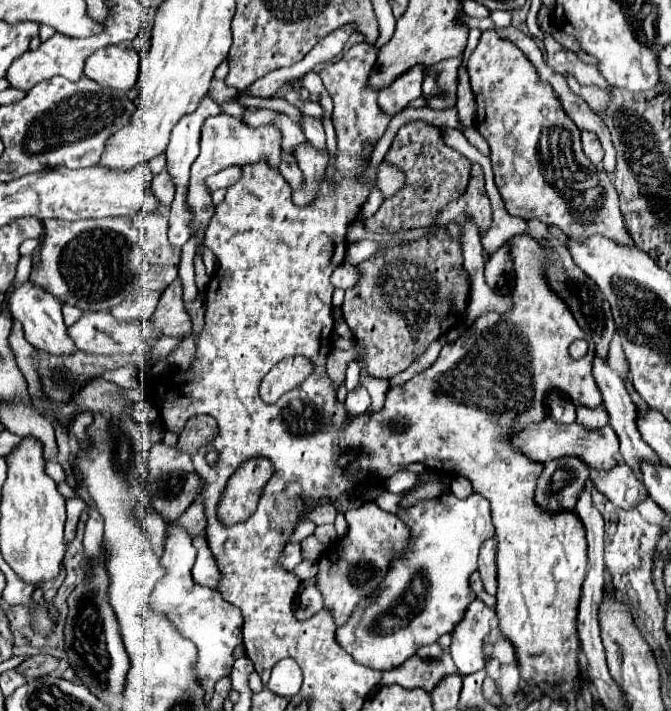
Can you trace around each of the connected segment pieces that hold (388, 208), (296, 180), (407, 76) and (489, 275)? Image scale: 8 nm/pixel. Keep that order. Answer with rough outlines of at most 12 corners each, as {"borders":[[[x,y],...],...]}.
{"borders":[[[411,121],[385,157],[407,185],[365,221],[389,235],[429,227],[469,179],[441,129]],[[282,153],[280,173],[293,190],[303,184],[294,157]],[[423,67],[409,69],[379,93],[391,117],[421,95]],[[509,241],[491,255],[485,279],[497,291],[513,275]]]}

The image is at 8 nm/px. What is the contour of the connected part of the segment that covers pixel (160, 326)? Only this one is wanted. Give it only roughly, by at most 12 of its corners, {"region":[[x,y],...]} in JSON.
{"region":[[177,278],[157,303],[151,327],[165,337],[189,337],[191,321]]}

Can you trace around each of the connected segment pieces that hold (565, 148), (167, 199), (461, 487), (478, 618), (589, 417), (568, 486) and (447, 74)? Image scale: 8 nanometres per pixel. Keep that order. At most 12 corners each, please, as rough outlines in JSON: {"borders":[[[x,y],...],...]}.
{"borders":[[[509,39],[467,61],[509,215],[633,245],[617,191]],[[167,171],[153,179],[151,189],[161,207],[169,207],[175,185]],[[453,477],[451,491],[465,499],[473,487],[465,477]],[[475,599],[451,633],[449,653],[457,671],[485,667],[483,637],[493,609]],[[577,407],[577,423],[585,429],[601,429],[609,421],[607,411]],[[575,457],[549,461],[535,501],[549,513],[571,511],[589,467]],[[463,53],[441,61],[437,73],[443,97],[427,97],[431,109],[453,107],[457,101],[457,67]]]}

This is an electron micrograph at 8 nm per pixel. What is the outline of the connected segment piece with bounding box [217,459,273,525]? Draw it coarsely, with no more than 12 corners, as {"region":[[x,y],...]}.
{"region":[[249,459],[229,479],[219,503],[227,525],[255,509],[273,465]]}

